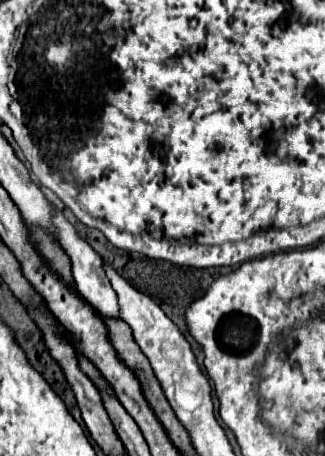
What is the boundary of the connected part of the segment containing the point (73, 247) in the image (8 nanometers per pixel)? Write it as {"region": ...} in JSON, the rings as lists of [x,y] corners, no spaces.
{"region":[[[55,211],[55,217],[53,217],[53,225],[57,229],[57,235],[59,235],[59,243],[61,247],[65,249],[65,253],[69,255],[71,259],[71,265],[73,265],[73,279],[75,279],[75,289],[81,293],[81,297],[91,303],[105,319],[121,319],[119,317],[119,301],[117,301],[117,295],[105,275],[105,269],[103,269],[103,259],[75,233],[73,225],[61,215],[61,211]]]}

